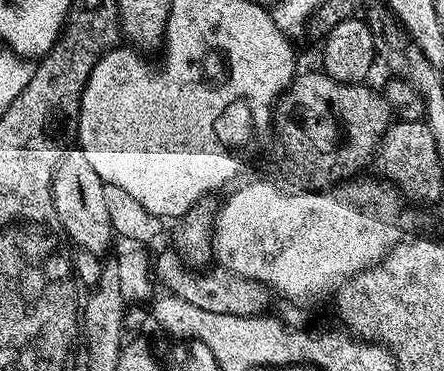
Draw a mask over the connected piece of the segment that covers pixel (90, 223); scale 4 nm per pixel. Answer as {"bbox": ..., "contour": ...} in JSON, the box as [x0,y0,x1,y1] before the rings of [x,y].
{"bbox":[52,145,114,257],"contour":[[[78,145],[69,146],[61,154],[56,170],[52,172],[52,200],[64,226],[65,236],[79,250],[101,257],[107,256],[108,246],[111,245],[112,239],[114,240],[110,212],[106,206],[105,186],[102,177],[98,177],[94,165],[90,165],[86,153]]]}

